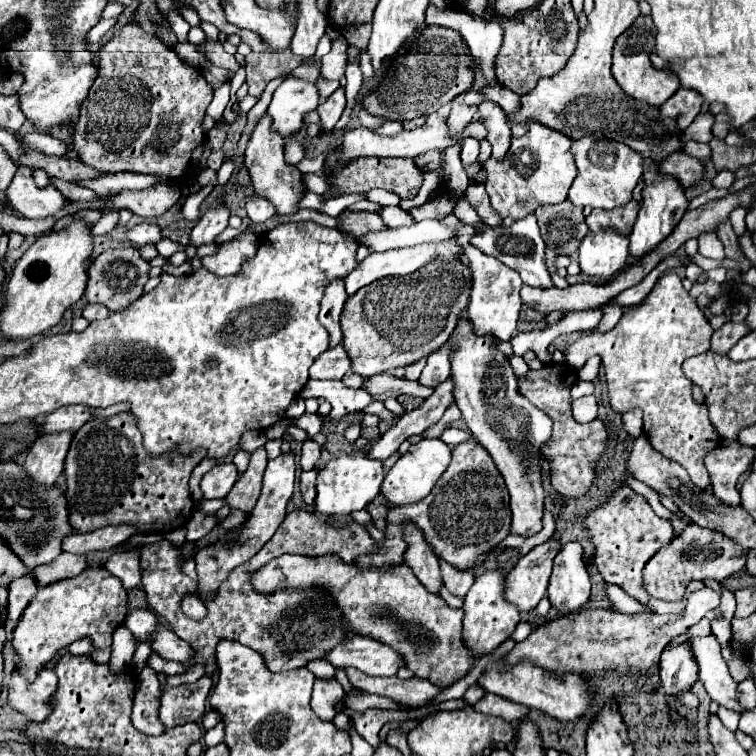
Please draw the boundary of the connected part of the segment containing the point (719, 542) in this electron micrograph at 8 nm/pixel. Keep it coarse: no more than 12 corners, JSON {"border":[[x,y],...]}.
{"border":[[688,524],[644,568],[644,588],[676,602],[692,580],[722,582],[748,552]]}

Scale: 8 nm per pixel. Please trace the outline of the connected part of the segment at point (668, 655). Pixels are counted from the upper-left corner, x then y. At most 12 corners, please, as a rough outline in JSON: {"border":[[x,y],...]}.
{"border":[[684,642],[662,652],[666,694],[698,680],[698,664]]}

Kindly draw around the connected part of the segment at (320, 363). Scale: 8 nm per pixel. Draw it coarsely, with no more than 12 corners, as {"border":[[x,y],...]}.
{"border":[[342,344],[322,352],[310,366],[314,380],[340,380],[350,370]]}

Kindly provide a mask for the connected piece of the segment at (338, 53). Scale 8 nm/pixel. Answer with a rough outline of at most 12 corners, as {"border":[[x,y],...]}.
{"border":[[343,36],[332,42],[322,58],[321,75],[339,80],[347,64],[348,44]]}

